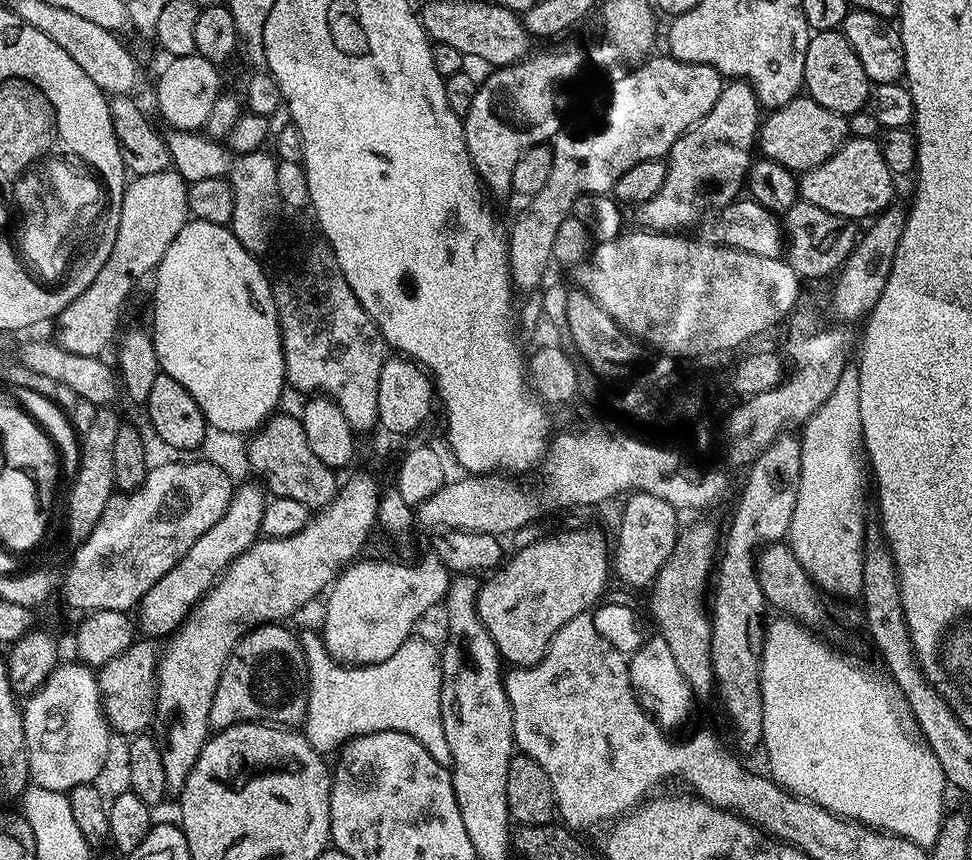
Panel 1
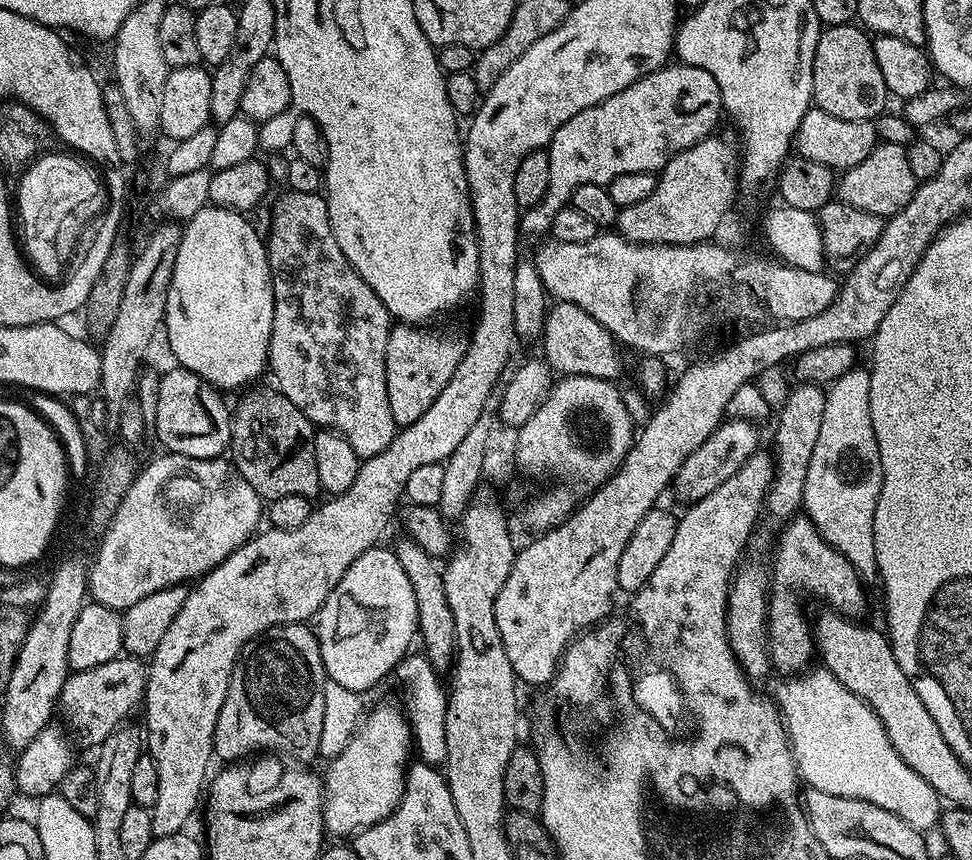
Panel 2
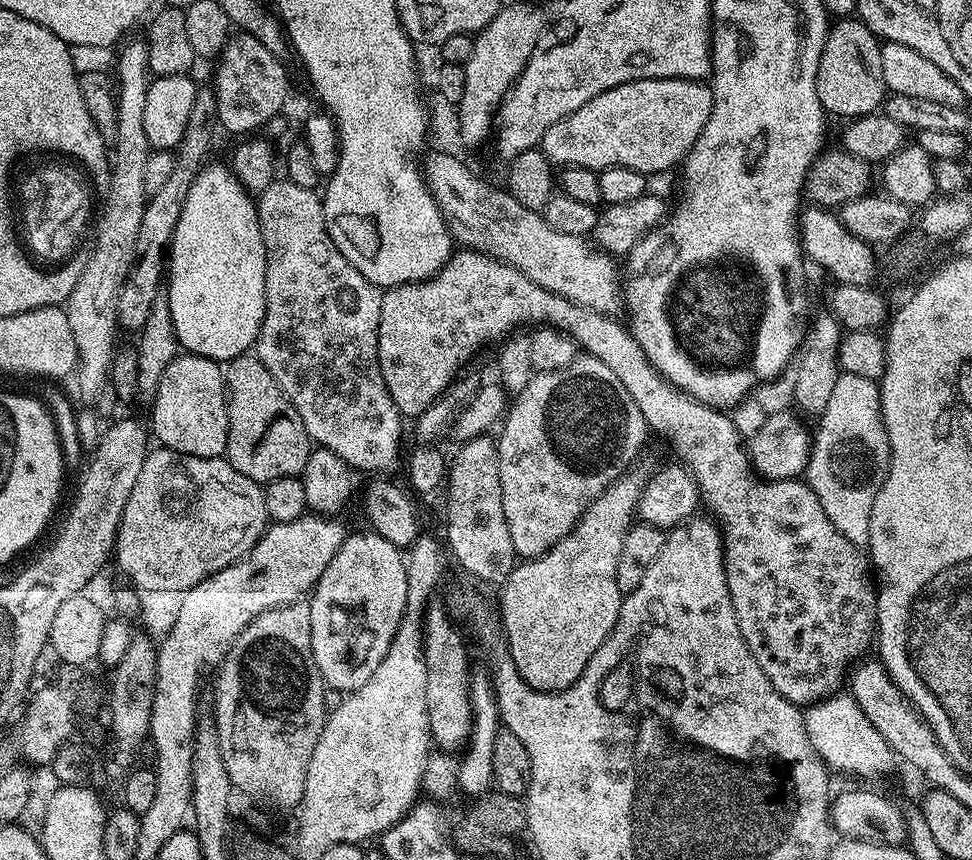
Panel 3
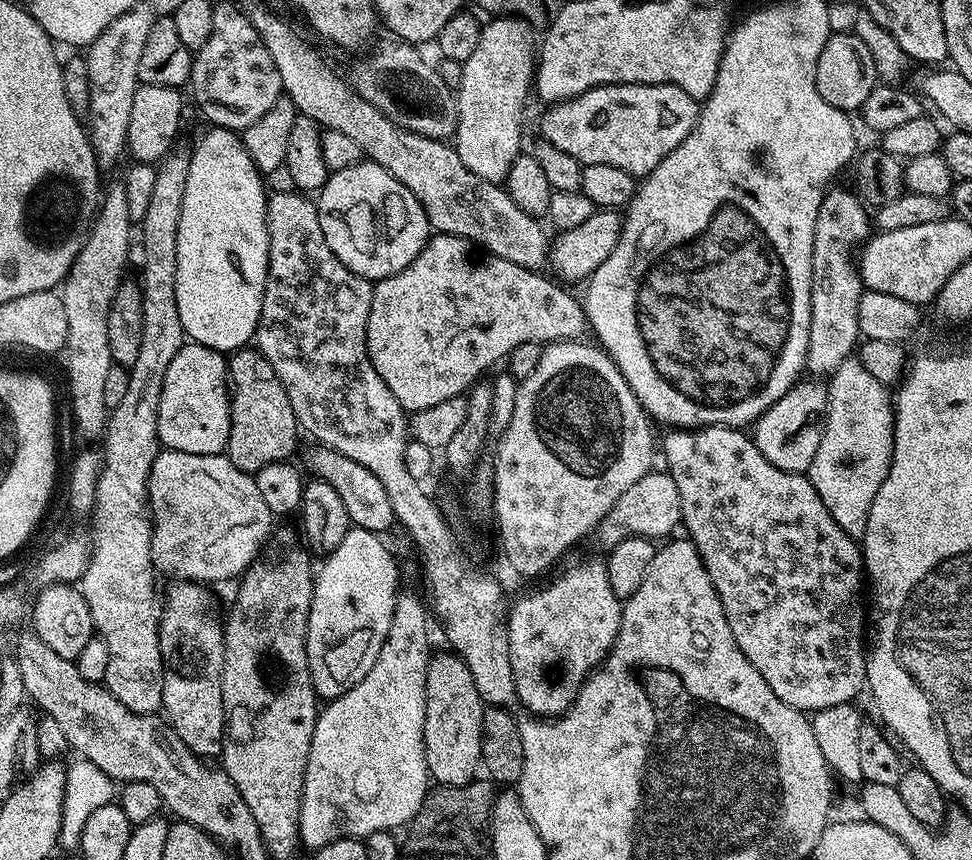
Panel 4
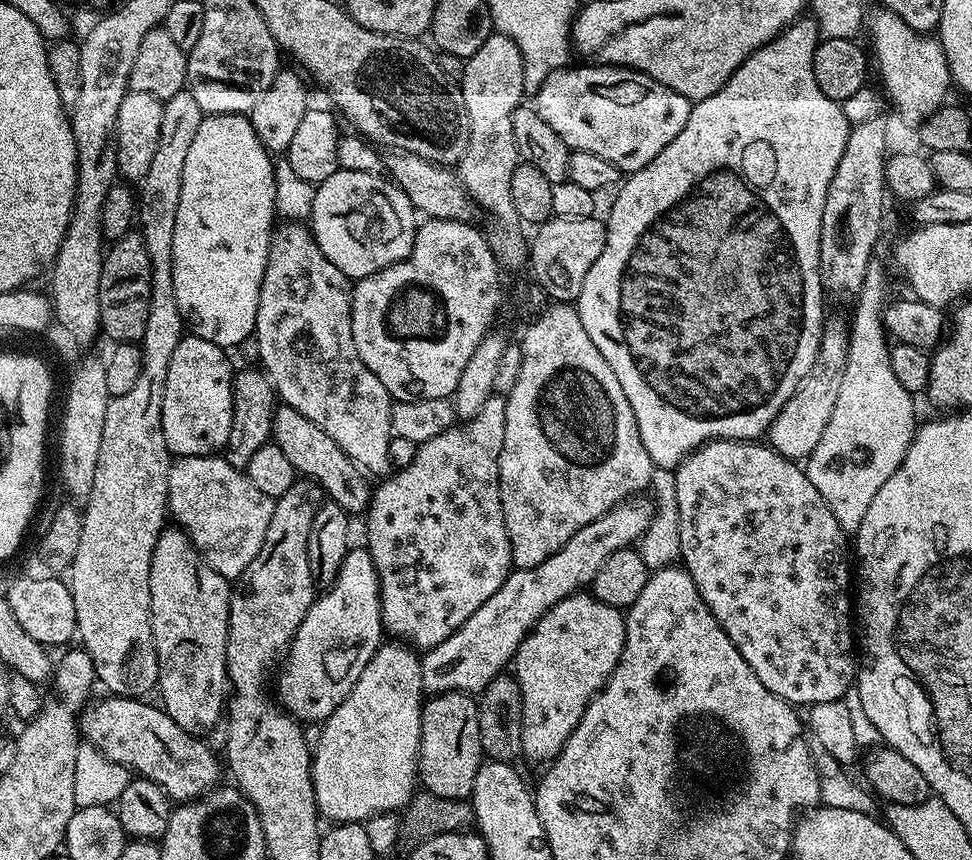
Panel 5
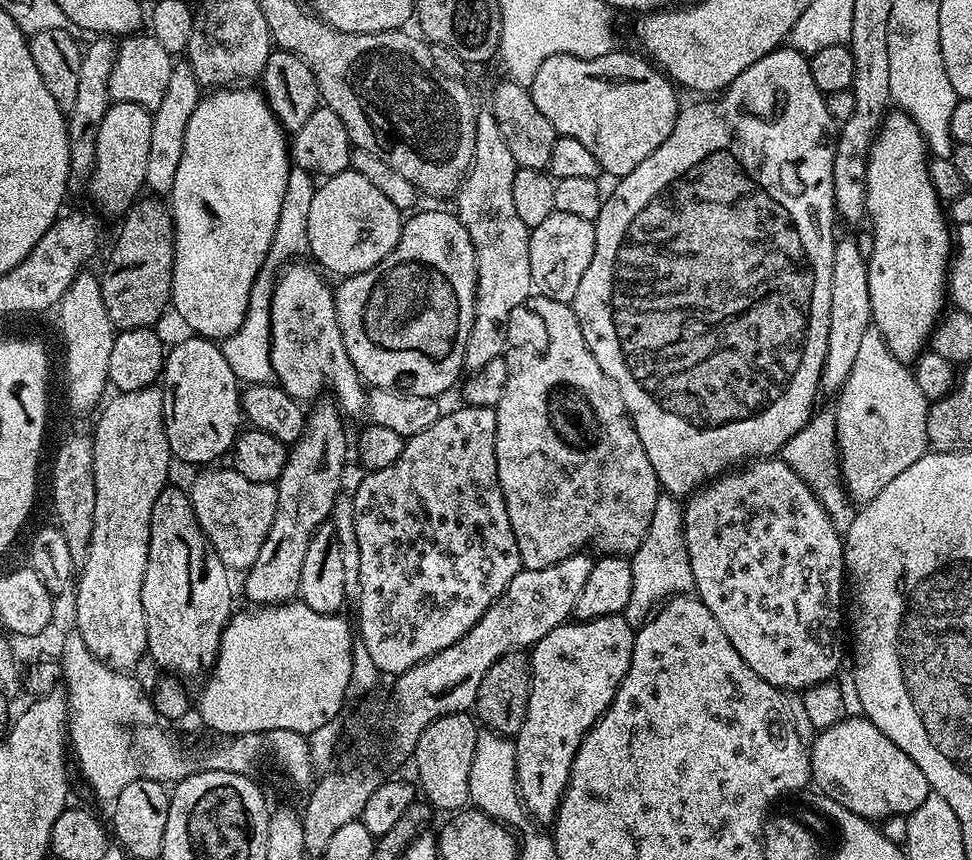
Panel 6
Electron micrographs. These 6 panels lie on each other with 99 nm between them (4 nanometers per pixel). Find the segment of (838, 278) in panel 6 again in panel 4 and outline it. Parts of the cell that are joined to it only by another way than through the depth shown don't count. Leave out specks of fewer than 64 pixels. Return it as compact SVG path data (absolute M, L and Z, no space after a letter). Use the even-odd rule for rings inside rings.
M804 378L793 384L790 391L782 394L774 406L756 419L754 439L758 450L762 450L762 458L778 470L807 473L814 462L814 454L818 454L818 442L822 442L824 417L827 415L828 390L819 379Z

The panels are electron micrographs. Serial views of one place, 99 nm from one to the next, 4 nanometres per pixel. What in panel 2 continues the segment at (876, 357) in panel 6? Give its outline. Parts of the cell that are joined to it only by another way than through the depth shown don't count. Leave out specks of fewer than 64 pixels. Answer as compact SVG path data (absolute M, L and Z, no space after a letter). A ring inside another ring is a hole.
M857 366L850 369L846 374L842 374L842 378L833 380L831 384L827 385L826 410L822 413L822 430L818 434L814 454L810 457L810 466L806 470L806 486L804 487L802 508L808 519L814 522L814 526L820 531L822 538L826 542L830 542L830 546L834 546L834 550L841 552L852 563L854 570L858 570L858 574L868 582L875 581L878 576L876 555L874 554L874 510L878 506L878 494L882 490L883 481L884 475L882 474L882 458L878 450L878 438L874 438L874 422L870 422L870 371L867 367Z

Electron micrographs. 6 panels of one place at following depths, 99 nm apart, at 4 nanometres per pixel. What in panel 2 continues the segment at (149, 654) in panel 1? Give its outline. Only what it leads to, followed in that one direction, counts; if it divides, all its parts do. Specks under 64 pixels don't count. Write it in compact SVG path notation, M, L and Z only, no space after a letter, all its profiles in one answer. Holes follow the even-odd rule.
M121 654L110 662L102 662L102 666L72 672L60 691L58 708L59 711L64 711L65 718L72 723L73 737L76 735L82 743L98 746L113 730L127 721L124 719L135 708L137 711L143 705L146 685L148 685L148 674L145 661Z

